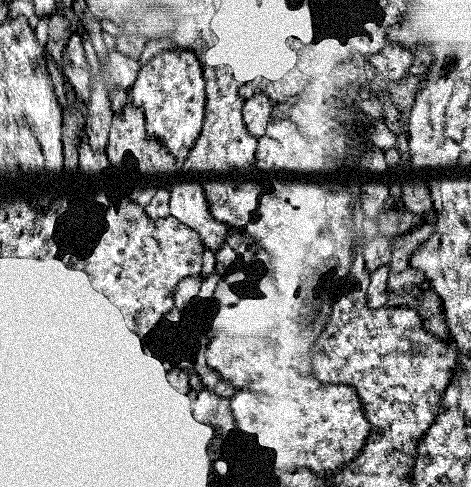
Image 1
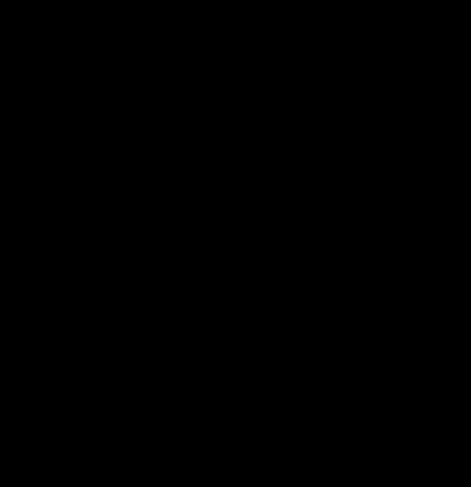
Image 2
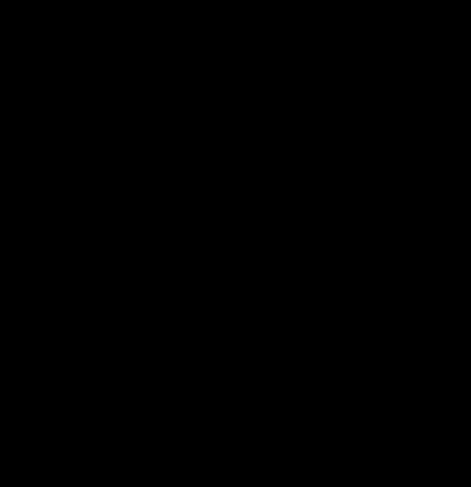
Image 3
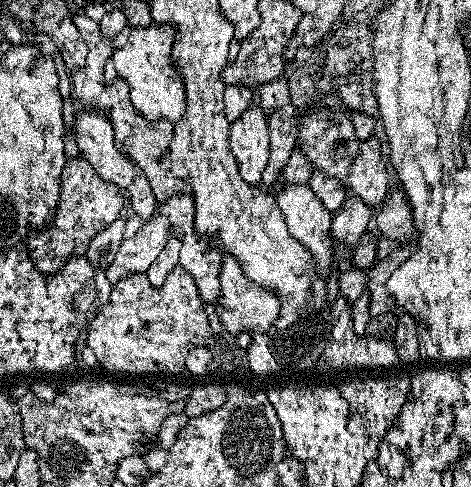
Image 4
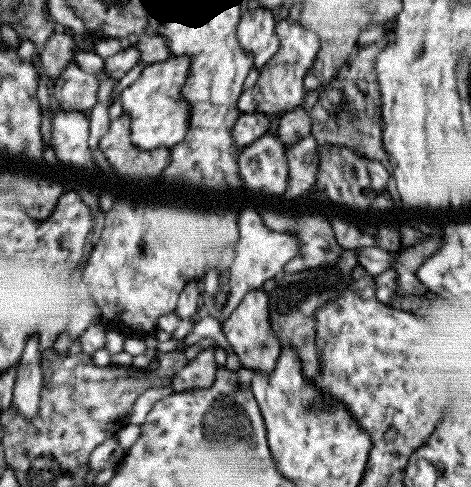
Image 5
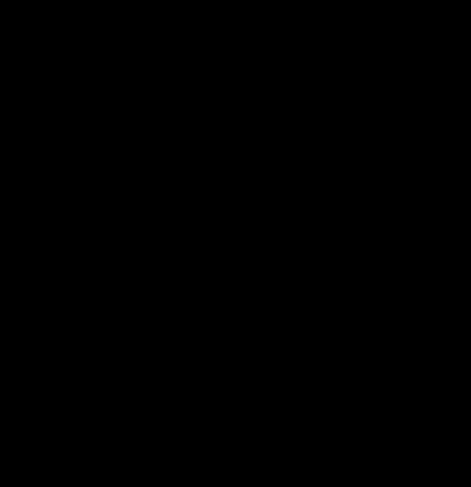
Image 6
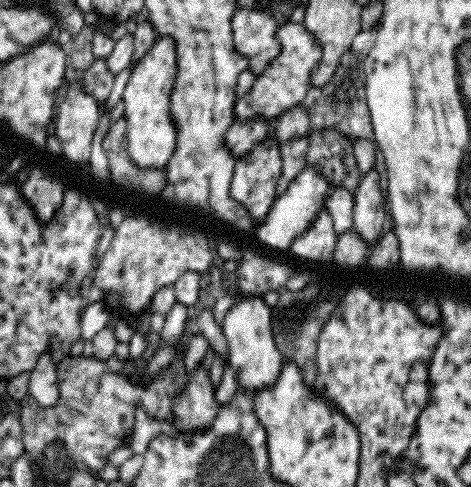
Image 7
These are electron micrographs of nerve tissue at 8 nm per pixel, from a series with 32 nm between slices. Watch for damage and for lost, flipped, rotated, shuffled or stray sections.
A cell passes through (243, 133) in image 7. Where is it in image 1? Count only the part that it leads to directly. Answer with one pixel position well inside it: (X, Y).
(258, 107)

